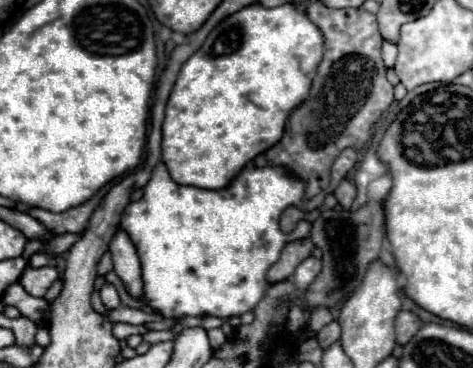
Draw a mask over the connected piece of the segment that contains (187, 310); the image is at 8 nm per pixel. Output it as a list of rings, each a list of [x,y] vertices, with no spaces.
[[[158,162],[152,170],[150,182],[138,202],[126,206],[120,228],[138,242],[138,256],[142,262],[142,278],[146,300],[152,310],[166,318],[182,316],[216,316],[230,318],[254,310],[268,288],[266,272],[280,258],[282,248],[290,240],[288,234],[280,230],[280,216],[286,208],[298,206],[302,198],[302,210],[314,210],[322,204],[324,194],[304,200],[306,184],[290,174],[284,166],[264,166],[264,168],[244,168],[232,182],[222,190],[202,190],[194,186],[176,184],[164,162]]]

